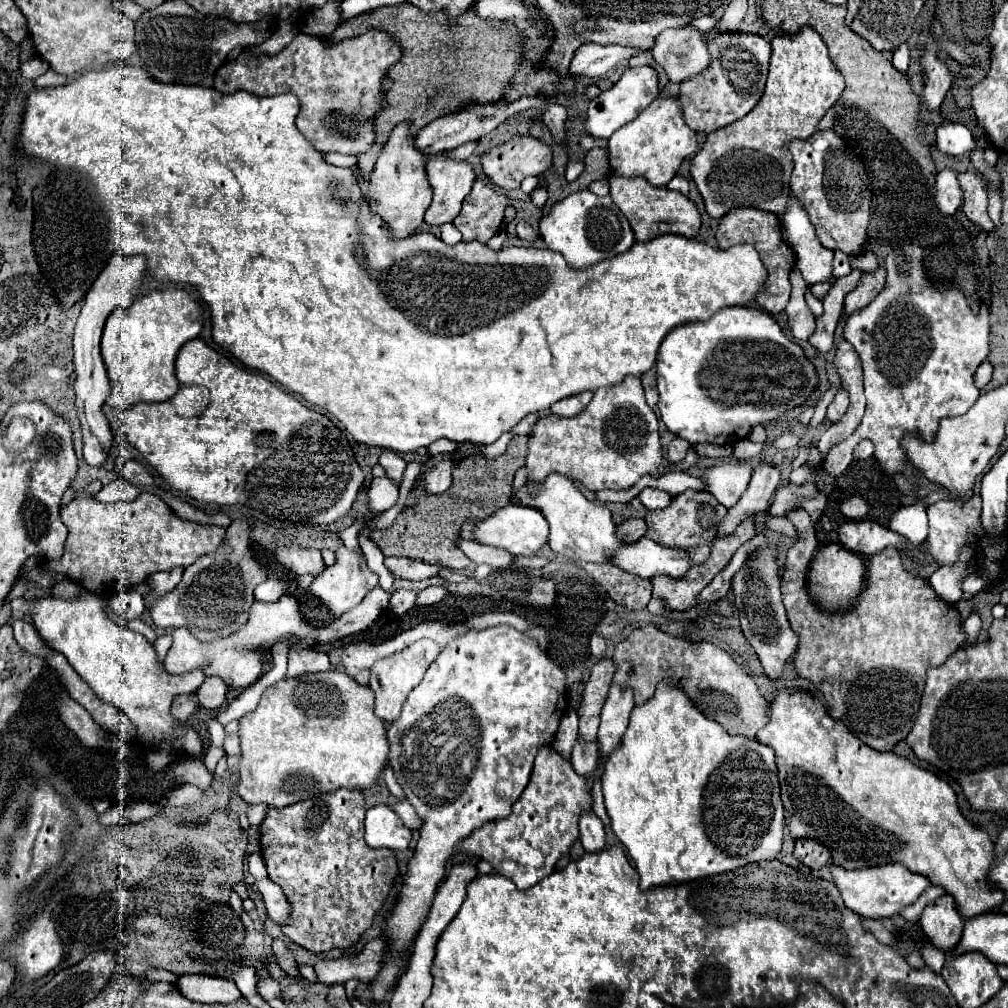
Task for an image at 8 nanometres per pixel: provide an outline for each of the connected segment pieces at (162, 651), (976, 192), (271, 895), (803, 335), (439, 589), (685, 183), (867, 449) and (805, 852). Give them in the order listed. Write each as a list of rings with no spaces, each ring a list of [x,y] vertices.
[[[163,634],[163,636],[159,636],[159,638],[155,640],[155,644],[153,644],[155,650],[157,650],[158,660],[161,664],[163,664],[165,654],[169,652],[171,642],[173,642],[173,636],[171,636],[171,634]]]
[[[965,172],[959,174],[959,182],[965,192],[965,204],[963,204],[965,216],[983,230],[987,232],[993,230],[993,222],[987,216],[987,186],[981,180],[981,176],[977,172]]]
[[[263,880],[263,882],[255,882],[257,890],[261,892],[265,906],[267,906],[267,916],[279,924],[285,926],[289,924],[291,918],[291,910],[289,910],[289,900],[285,898],[285,892],[271,880]]]
[[[797,268],[791,270],[789,274],[793,292],[791,292],[791,300],[785,308],[785,312],[789,314],[789,328],[793,330],[793,336],[799,340],[807,340],[813,330],[815,330],[815,316],[809,312],[807,304],[805,304],[805,288],[807,282],[801,278],[801,272]]]
[[[431,586],[431,588],[425,588],[423,592],[417,594],[417,606],[431,606],[431,604],[437,604],[445,598],[447,590],[443,586]]]
[[[677,174],[677,176],[673,176],[673,178],[669,180],[667,188],[669,188],[669,190],[677,190],[677,192],[681,192],[683,196],[687,196],[687,194],[689,194],[689,180]]]
[[[863,440],[854,448],[853,457],[855,460],[866,460],[873,455],[873,450],[874,446],[872,442]]]
[[[797,840],[793,856],[799,862],[803,862],[805,866],[809,866],[811,870],[819,870],[819,868],[827,866],[827,862],[831,860],[829,850],[815,840]]]

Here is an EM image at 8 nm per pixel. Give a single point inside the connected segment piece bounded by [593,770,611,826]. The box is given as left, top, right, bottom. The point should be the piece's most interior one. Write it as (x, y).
(599, 808)

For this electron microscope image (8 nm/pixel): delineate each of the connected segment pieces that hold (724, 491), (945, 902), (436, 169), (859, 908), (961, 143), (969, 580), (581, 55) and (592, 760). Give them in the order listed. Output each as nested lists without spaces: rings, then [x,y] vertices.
[[[731,460],[729,464],[713,466],[707,470],[707,474],[701,478],[709,492],[727,508],[735,506],[741,494],[747,490],[751,478],[751,468],[745,462],[735,462]]]
[[[949,894],[939,896],[931,904],[927,904],[919,922],[929,940],[943,952],[951,950],[959,942],[965,924],[957,910],[955,898]]]
[[[435,154],[427,162],[427,176],[433,188],[433,202],[425,212],[425,222],[441,226],[453,222],[461,212],[461,202],[475,182],[475,170],[469,160],[455,160]]]
[[[899,862],[875,868],[863,868],[863,870],[845,870],[839,866],[831,866],[831,872],[837,888],[841,890],[845,906],[849,910],[855,910],[855,914],[863,918],[891,918],[899,914],[905,906],[915,904],[917,898],[931,886],[929,878],[911,874]]]
[[[939,124],[937,126],[937,148],[943,154],[963,156],[977,150],[977,138],[963,124]]]
[[[969,574],[969,576],[961,582],[961,590],[963,590],[963,592],[969,592],[969,594],[981,592],[983,586],[985,586],[985,580],[983,580],[983,578],[977,578],[975,574]]]
[[[583,44],[571,58],[569,72],[571,76],[603,76],[623,58],[629,60],[641,48],[629,46],[599,46],[599,44]]]
[[[581,738],[575,740],[575,744],[571,748],[571,764],[577,774],[589,776],[595,770],[597,758],[599,758],[597,742],[585,742]]]

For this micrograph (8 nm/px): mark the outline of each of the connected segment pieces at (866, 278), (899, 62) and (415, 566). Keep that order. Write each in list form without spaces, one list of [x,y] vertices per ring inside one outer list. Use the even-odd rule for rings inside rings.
[[[879,266],[873,272],[863,272],[859,286],[845,298],[845,314],[851,314],[853,310],[859,310],[867,306],[885,286],[885,270]]]
[[[901,44],[897,50],[893,50],[893,66],[899,72],[905,72],[909,68],[909,48],[907,48],[907,44]]]
[[[385,558],[385,566],[395,580],[413,580],[413,582],[431,578],[441,570],[441,566],[437,564],[425,564],[411,558]]]

